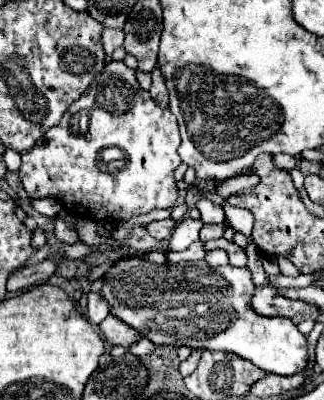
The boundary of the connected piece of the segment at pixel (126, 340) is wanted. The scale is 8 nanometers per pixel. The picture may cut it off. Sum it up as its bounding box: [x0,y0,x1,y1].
[99,315,141,347]

